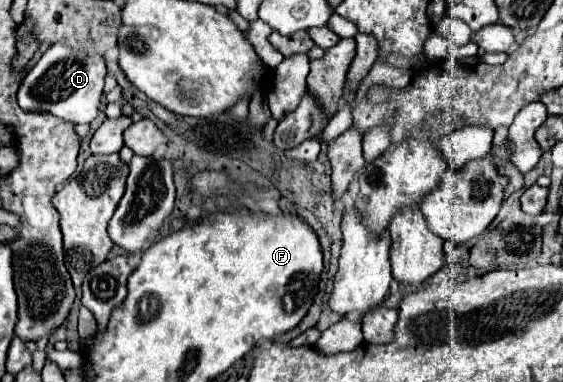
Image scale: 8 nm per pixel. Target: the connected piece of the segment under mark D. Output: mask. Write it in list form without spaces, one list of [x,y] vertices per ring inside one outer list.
[[[52,44],[22,80],[18,90],[18,104],[28,112],[42,110],[74,124],[90,124],[98,116],[104,76],[106,66],[100,54],[88,54],[82,48]]]

